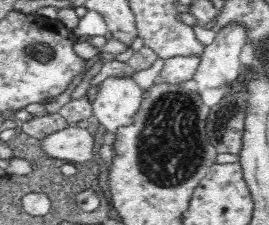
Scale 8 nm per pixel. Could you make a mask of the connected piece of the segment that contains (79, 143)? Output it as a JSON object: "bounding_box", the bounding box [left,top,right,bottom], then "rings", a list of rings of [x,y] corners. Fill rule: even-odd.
{"bounding_box":[41,125,94,163],"rings":[[[70,125],[67,129],[46,136],[41,149],[54,159],[92,163],[94,160],[94,138],[86,129]]]}

